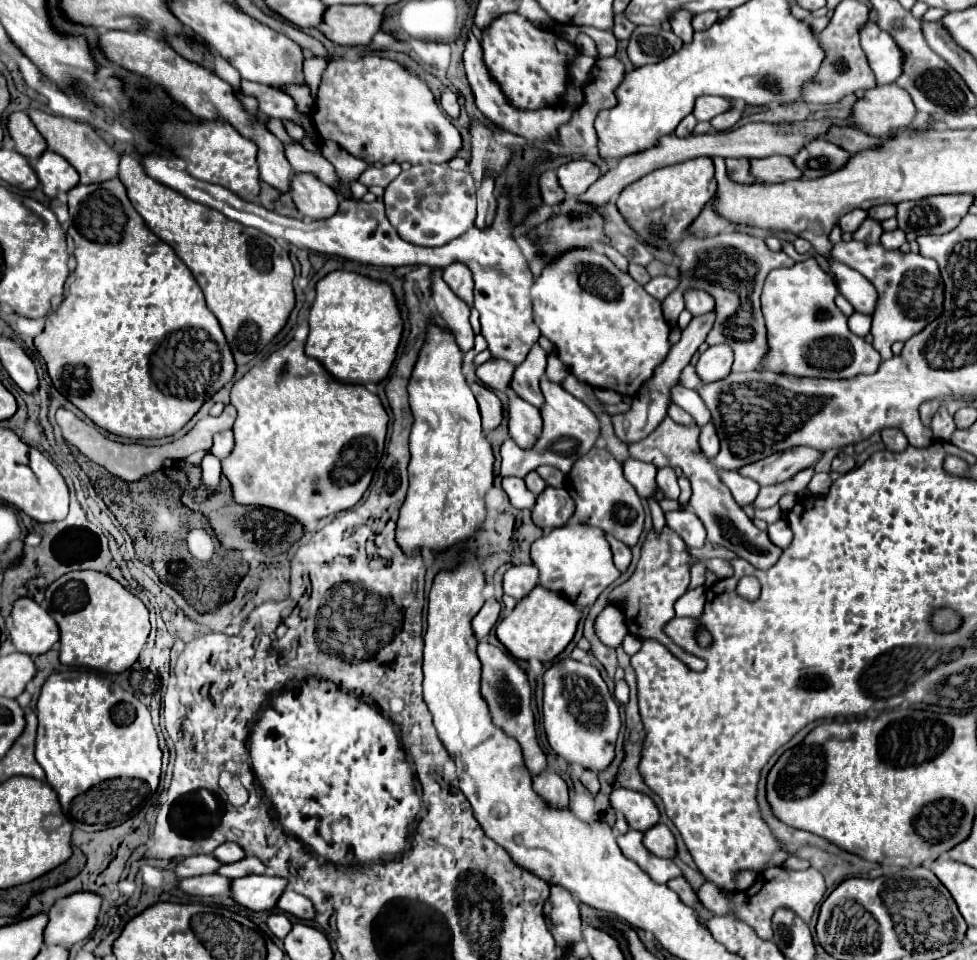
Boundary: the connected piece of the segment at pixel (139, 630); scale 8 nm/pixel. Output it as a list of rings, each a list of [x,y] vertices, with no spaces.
[[[72,570],[46,588],[48,612],[60,628],[60,662],[106,674],[128,670],[150,634],[148,608],[122,584],[102,572]]]

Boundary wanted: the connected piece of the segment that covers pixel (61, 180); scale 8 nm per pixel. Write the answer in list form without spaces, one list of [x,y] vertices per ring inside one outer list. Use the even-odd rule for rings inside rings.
[[[46,150],[32,168],[48,198],[56,198],[58,192],[68,192],[78,184],[78,172],[56,152]]]

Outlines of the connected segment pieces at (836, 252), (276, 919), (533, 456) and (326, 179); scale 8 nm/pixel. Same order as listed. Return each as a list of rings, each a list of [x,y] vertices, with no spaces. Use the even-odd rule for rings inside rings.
[[[858,240],[838,242],[832,250],[832,256],[858,270],[874,284],[878,292],[878,302],[872,314],[872,336],[874,348],[882,354],[884,360],[893,356],[891,346],[896,340],[906,342],[936,316],[940,316],[944,302],[944,282],[940,278],[938,264],[932,258],[924,258],[914,252],[904,254],[900,250],[884,250],[880,242],[866,244]]]
[[[270,914],[266,918],[266,924],[272,930],[272,934],[278,936],[278,938],[284,938],[292,930],[292,922],[286,914]]]
[[[542,378],[542,392],[546,398],[544,408],[540,410],[542,420],[544,420],[544,430],[538,440],[538,444],[530,450],[522,450],[512,438],[508,438],[502,448],[502,476],[518,476],[524,478],[528,472],[536,470],[542,464],[550,464],[564,474],[572,470],[572,464],[578,460],[578,456],[586,456],[588,450],[594,448],[598,436],[600,436],[600,422],[596,414],[578,398],[574,398],[570,392],[566,392],[560,384]]]
[[[298,142],[284,144],[284,154],[296,174],[312,174],[328,186],[336,184],[334,166],[322,154],[312,154],[312,152],[304,150]]]

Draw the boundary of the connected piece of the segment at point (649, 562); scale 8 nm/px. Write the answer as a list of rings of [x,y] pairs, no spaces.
[[[652,530],[642,546],[642,558],[636,566],[636,572],[630,576],[628,582],[620,584],[610,594],[610,600],[620,600],[622,612],[626,616],[626,626],[632,636],[652,638],[652,640],[662,642],[688,668],[702,672],[706,668],[706,662],[682,650],[670,640],[670,636],[664,634],[664,624],[676,616],[674,602],[686,592],[686,586],[690,584],[690,566],[692,566],[692,558],[686,552],[686,544],[674,530],[662,530],[662,534],[656,534]]]

